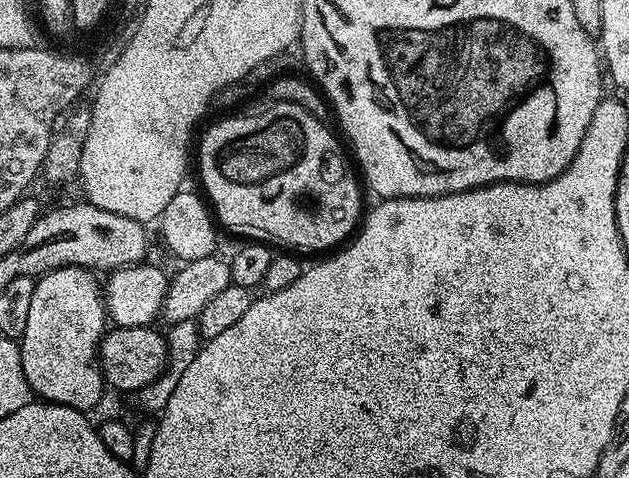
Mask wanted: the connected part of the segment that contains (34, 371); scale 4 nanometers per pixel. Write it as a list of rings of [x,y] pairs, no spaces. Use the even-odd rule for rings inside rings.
[[[61,266],[59,270],[50,270],[47,274],[41,275],[34,283],[34,291],[31,296],[31,303],[28,304],[27,323],[24,332],[20,337],[20,365],[24,368],[24,376],[28,380],[31,391],[43,402],[55,402],[61,406],[67,406],[73,410],[90,412],[90,409],[102,398],[104,391],[104,379],[102,368],[98,364],[98,346],[106,337],[108,329],[108,315],[106,312],[106,299],[103,287],[97,282],[95,271],[85,266]]]

